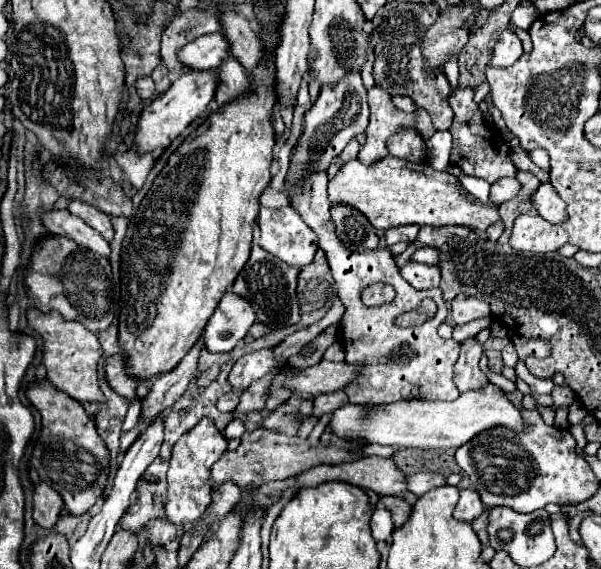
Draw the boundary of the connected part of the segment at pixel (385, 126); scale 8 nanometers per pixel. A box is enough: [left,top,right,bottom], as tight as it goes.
[358,87,414,163]

